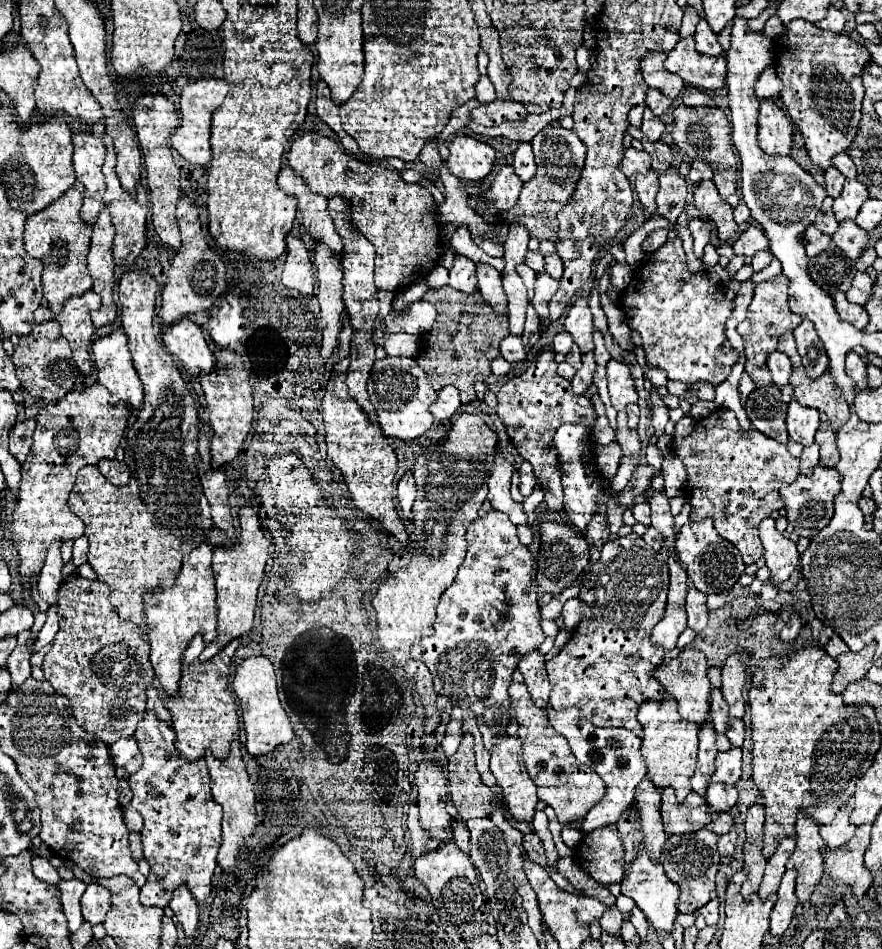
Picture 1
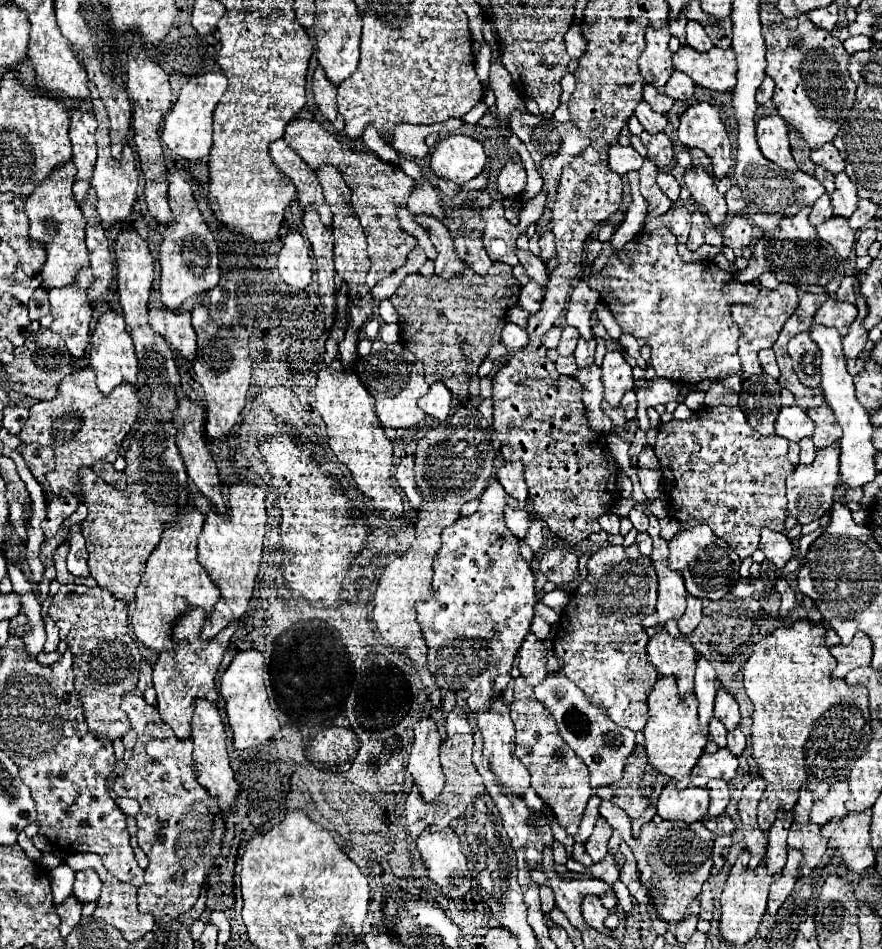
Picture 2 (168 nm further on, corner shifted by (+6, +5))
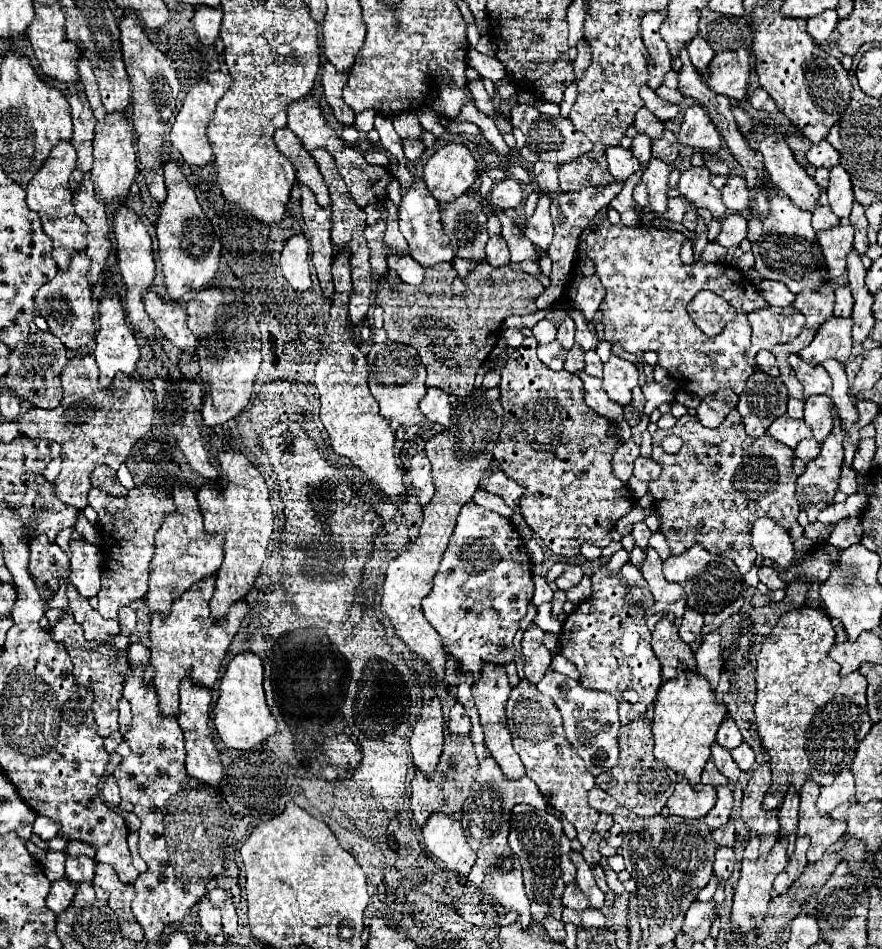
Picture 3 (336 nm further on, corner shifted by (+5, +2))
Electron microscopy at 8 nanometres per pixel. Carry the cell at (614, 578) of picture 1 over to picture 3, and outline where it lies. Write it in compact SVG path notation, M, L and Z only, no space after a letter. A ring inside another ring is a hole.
M631 561L619 571L609 571L603 565L591 575L591 589L591 597L579 603L563 623L559 635L561 655L579 669L579 683L585 689L607 691L619 701L619 719L621 725L627 725L647 715L661 685L661 663L651 649L651 631L645 625L645 613L653 605L653 595L641 571ZM627 689L639 693L637 703L623 699Z

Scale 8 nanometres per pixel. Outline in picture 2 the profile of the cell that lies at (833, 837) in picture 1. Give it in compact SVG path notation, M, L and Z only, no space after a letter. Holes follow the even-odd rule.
M836 782L830 792L816 800L814 806L812 806L812 812L810 812L810 820L816 822L816 824L826 824L830 818L842 818L848 814L846 810L846 800L850 796L850 790L848 790L848 784L846 782Z

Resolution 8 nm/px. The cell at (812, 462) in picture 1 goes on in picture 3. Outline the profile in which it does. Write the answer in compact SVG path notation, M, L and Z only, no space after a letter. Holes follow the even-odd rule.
M811 437L811 439L803 439L803 441L797 445L795 455L797 455L799 459L803 459L805 463L809 463L811 459L815 459L815 457L819 455L819 451L821 451L821 445Z

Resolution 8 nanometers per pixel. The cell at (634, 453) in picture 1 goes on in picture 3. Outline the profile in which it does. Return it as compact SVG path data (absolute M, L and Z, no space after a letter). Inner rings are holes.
M583 371L579 373L579 377L581 377L581 381L585 383L585 399L587 399L587 405L589 405L595 413L607 417L611 423L623 421L623 407L617 405L617 403L613 403L613 401L607 397L607 393L605 393L603 387L601 387L601 381L599 381L597 377L585 375Z

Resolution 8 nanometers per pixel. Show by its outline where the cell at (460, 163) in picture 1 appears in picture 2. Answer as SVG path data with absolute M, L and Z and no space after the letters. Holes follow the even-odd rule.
M464 134L442 138L430 154L430 170L434 176L454 184L466 184L476 178L484 170L484 164L486 154L482 144Z

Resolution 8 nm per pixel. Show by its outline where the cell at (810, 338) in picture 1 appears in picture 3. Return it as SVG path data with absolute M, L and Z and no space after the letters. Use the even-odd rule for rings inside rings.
M797 353L789 355L789 363L797 375L797 379L803 385L803 395L811 397L811 395L823 395L831 391L831 377L825 371L825 367L821 365L813 365L805 359L801 359Z

